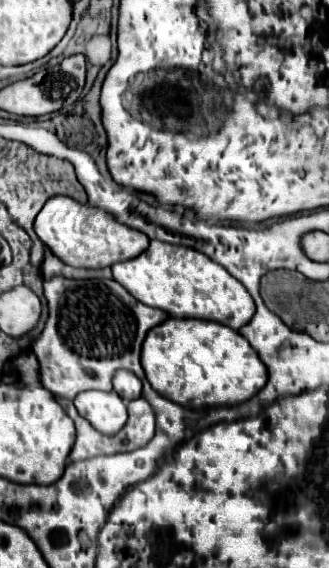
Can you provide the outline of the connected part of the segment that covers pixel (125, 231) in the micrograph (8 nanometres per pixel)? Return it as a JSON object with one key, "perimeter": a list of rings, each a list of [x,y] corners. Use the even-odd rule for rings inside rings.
{"perimeter":[[[52,196],[36,216],[34,230],[60,260],[76,268],[106,268],[136,258],[150,242],[144,232],[120,224],[110,212],[80,204],[68,196]]]}

